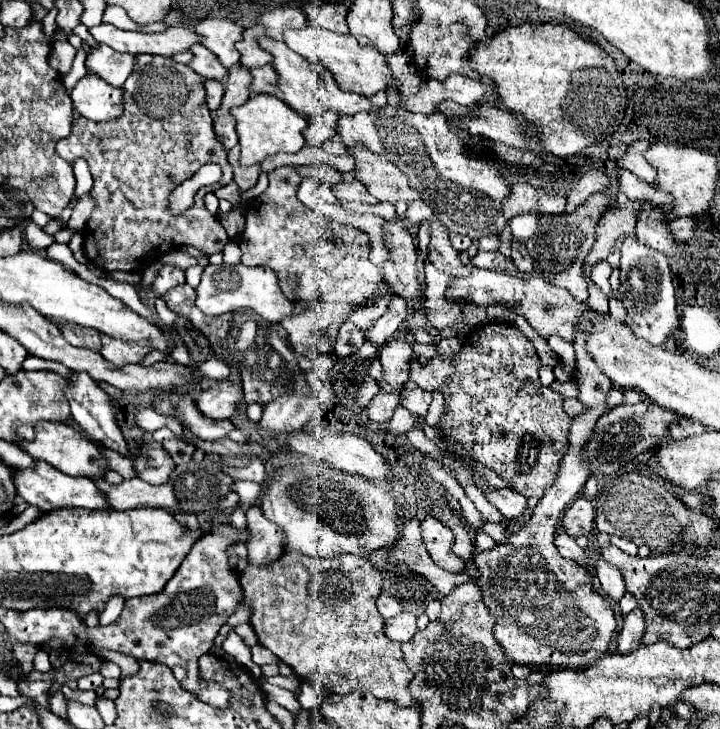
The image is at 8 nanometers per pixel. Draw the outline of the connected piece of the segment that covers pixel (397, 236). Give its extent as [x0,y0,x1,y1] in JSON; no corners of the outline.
[382,220,426,316]

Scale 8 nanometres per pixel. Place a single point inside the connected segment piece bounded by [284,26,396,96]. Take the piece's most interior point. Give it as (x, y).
(362, 69)

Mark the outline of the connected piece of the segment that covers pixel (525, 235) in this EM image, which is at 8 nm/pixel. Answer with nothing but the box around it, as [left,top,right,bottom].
[510,212,540,240]

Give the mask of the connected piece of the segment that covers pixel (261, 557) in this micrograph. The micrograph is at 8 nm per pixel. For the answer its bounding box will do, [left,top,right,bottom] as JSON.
[246,506,286,564]

